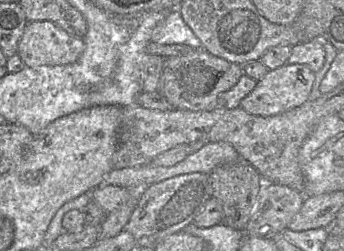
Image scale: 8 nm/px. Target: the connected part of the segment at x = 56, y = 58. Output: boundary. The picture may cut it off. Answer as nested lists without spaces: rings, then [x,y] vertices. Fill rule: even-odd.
[[[33,21],[25,27],[18,56],[27,67],[68,65],[84,51],[83,38],[70,36],[50,21]]]

